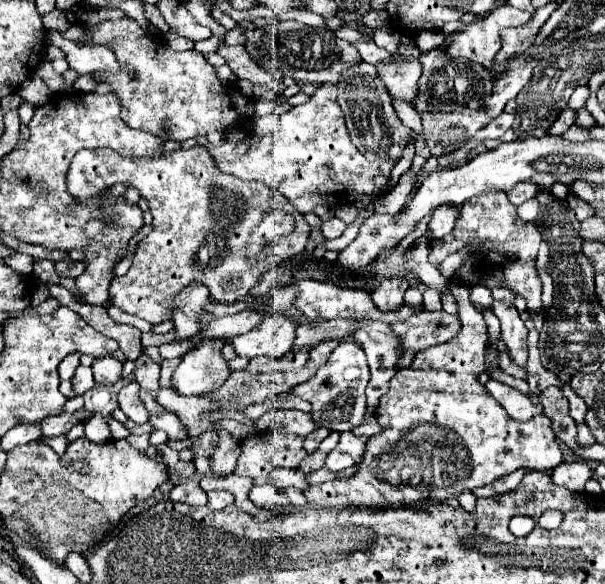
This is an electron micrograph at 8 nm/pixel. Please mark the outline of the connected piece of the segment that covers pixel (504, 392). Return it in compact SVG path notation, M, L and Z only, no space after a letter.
M487 383L485 389L497 397L497 401L507 409L507 413L511 417L515 417L517 421L529 421L531 417L535 417L537 413L541 413L541 405L533 405L529 401L529 397L525 397L521 391L517 391L515 387L509 387L505 383Z

